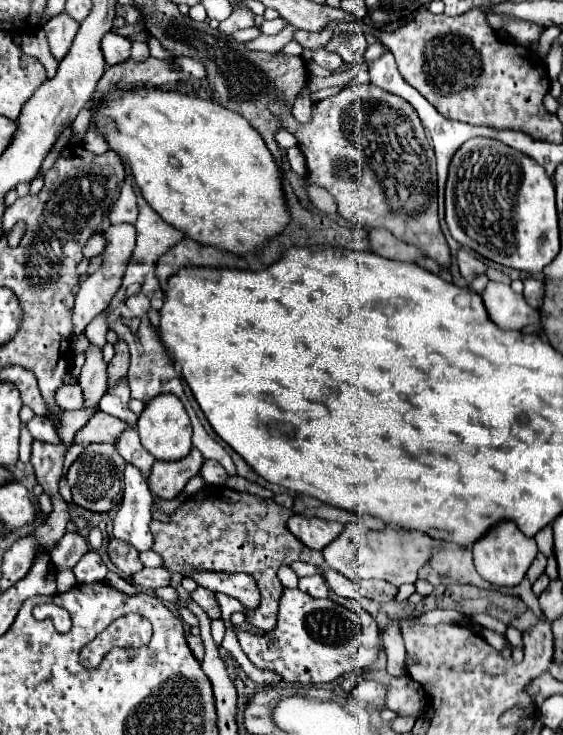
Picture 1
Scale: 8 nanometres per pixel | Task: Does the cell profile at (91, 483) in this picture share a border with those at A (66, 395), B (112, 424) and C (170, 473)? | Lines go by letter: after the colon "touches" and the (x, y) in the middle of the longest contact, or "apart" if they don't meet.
A: apart
B: touches (99, 442)
C: apart

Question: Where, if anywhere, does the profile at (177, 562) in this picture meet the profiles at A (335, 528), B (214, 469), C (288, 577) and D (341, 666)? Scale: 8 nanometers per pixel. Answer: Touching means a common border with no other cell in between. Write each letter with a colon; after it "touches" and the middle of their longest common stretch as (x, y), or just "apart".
A: touches (298, 538)
B: touches (214, 485)
C: touches (278, 577)
D: touches (276, 615)

